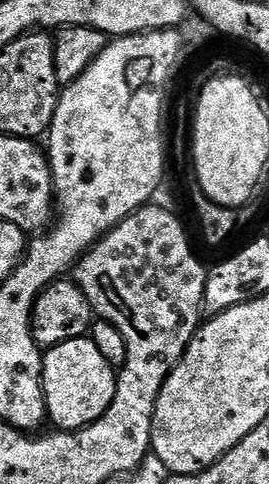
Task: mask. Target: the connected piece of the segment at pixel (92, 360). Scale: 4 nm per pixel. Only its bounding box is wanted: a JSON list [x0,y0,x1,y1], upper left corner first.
[43,338,118,431]

